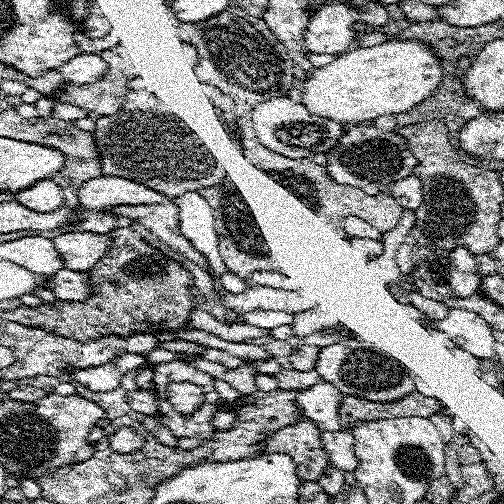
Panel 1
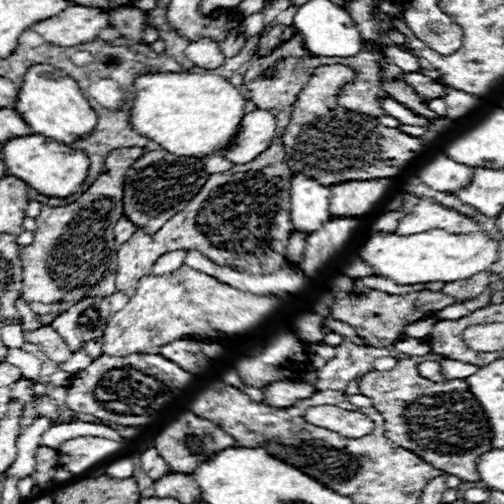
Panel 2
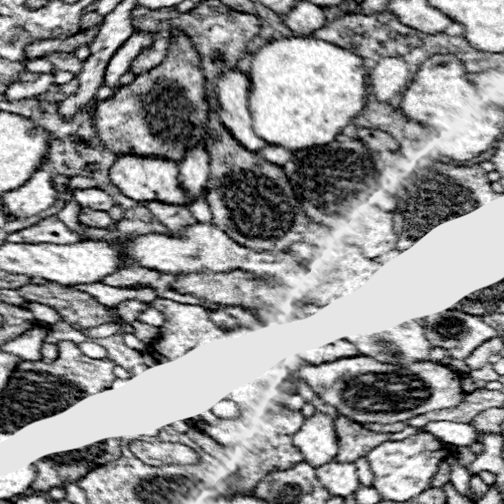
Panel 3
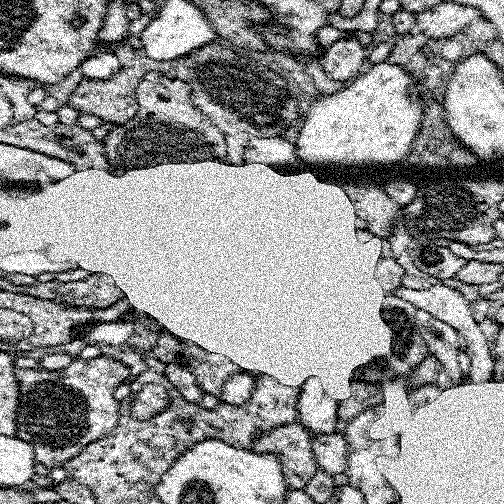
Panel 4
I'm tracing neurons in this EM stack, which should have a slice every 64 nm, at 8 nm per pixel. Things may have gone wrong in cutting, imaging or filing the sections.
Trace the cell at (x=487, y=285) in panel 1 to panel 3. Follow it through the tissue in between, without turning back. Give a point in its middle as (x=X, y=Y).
(x=478, y=359)

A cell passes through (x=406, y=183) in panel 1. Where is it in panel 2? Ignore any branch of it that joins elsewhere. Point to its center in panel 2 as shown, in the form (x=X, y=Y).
(x=122, y=230)

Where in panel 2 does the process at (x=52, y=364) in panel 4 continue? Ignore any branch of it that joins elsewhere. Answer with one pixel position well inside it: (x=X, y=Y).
(x=430, y=370)

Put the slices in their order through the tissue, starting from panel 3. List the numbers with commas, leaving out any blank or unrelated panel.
3, 2, 4, 1

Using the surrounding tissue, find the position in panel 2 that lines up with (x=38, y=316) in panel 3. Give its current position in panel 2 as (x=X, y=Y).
(x=429, y=330)

